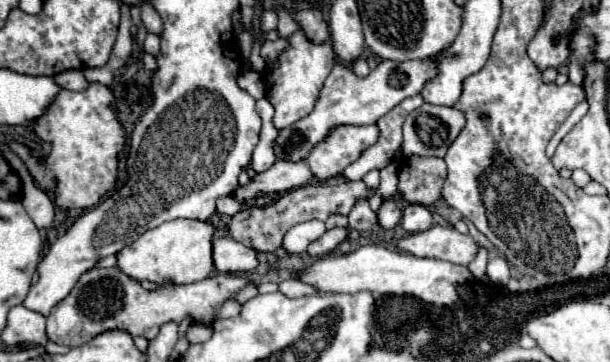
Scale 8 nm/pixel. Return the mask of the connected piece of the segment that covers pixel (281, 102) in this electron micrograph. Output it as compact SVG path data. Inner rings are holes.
M298 30L296 34L290 36L290 48L284 50L278 56L278 60L280 60L280 68L266 72L264 84L266 84L266 98L272 102L272 106L276 110L274 126L278 130L282 130L312 112L312 108L318 100L318 92L320 92L326 76L330 74L332 66L336 64L336 60L334 60L334 50L330 44L312 44L312 42L308 42L308 38L302 30Z

